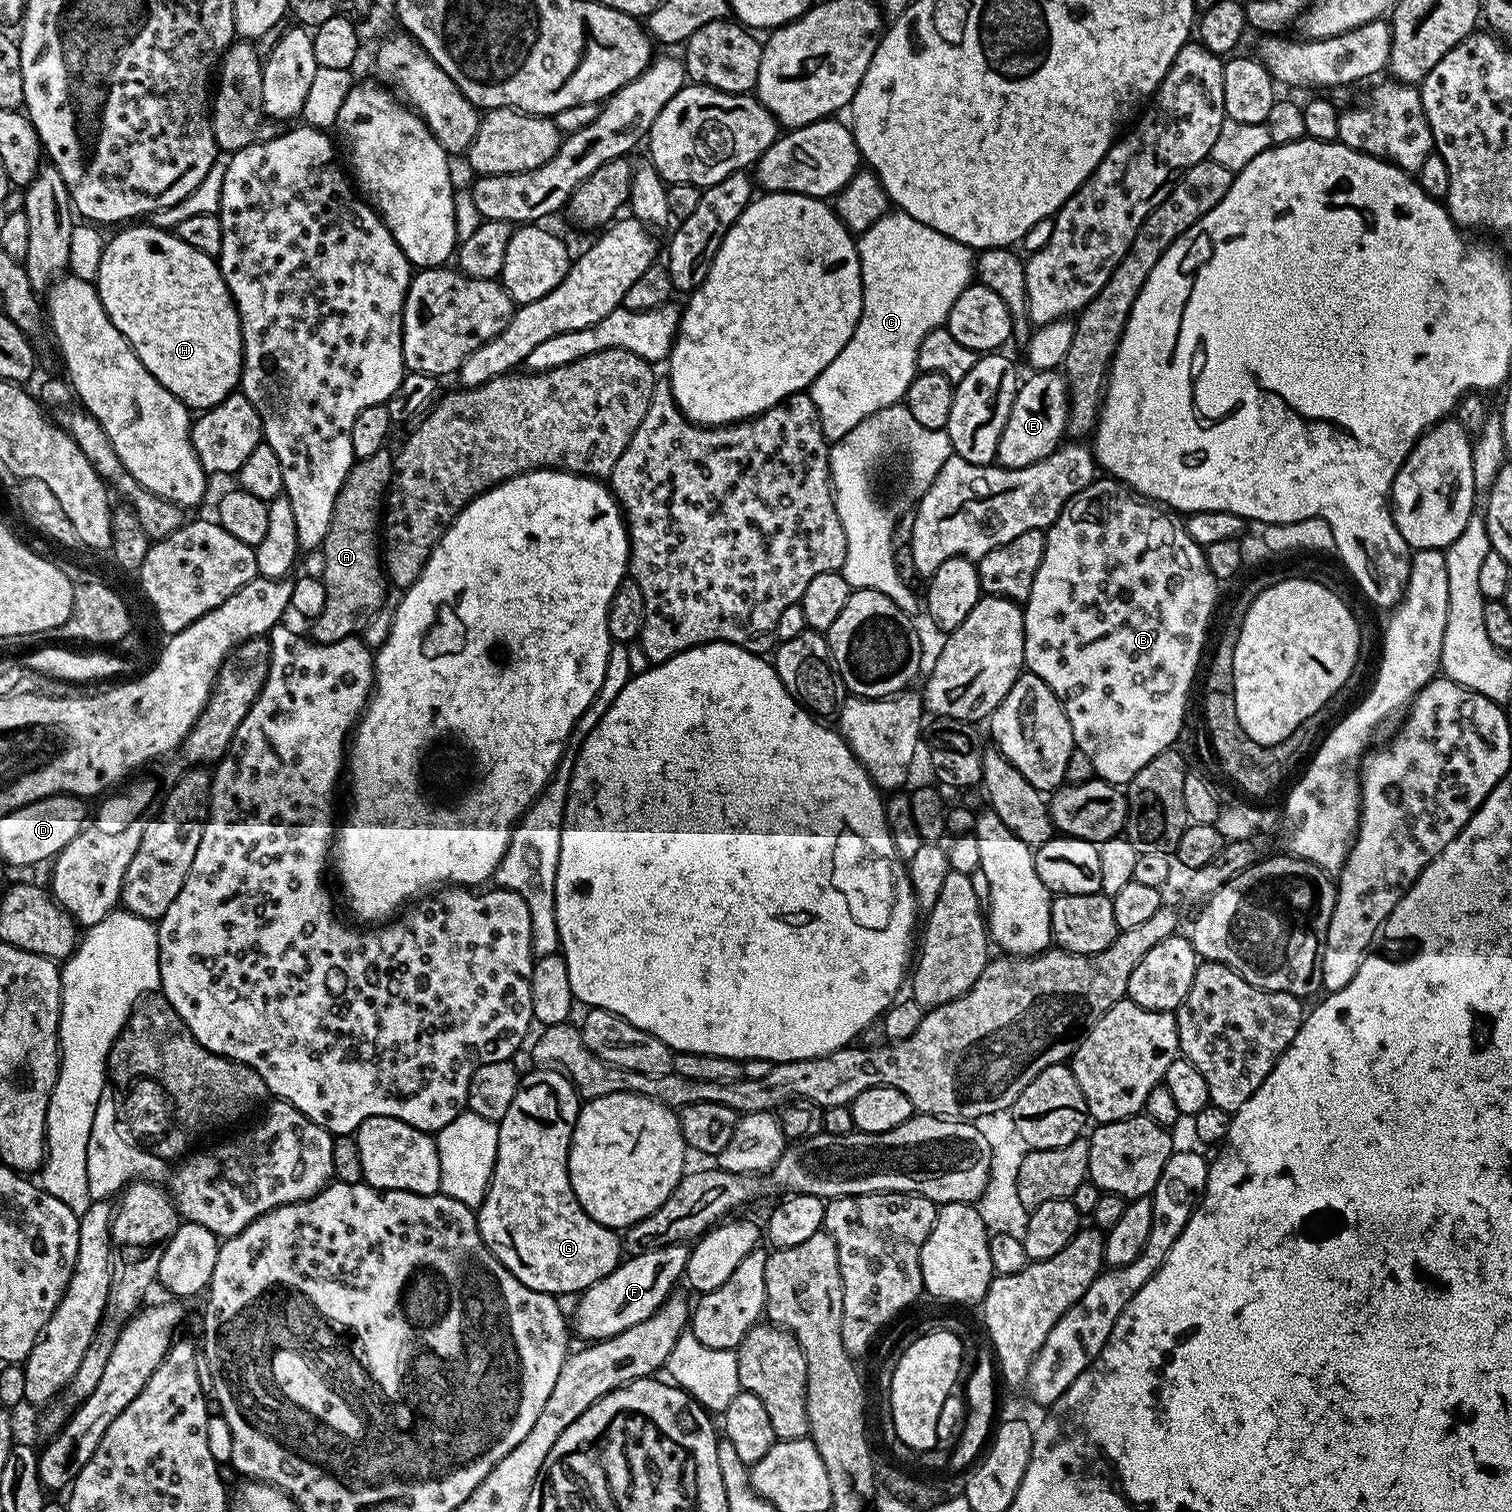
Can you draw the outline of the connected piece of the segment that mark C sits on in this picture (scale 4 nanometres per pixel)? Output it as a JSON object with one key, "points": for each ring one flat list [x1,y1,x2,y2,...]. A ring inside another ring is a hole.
{"points":[[899,210,888,211,878,222,859,233,855,245,862,274,862,314,850,342,846,342,838,358,818,374,810,389,824,437,829,442,850,434,850,430,854,430,858,422,870,418,870,414,903,401,910,382,918,375,916,359,922,338,947,321,950,306,958,302,958,294,974,280,973,249]]}

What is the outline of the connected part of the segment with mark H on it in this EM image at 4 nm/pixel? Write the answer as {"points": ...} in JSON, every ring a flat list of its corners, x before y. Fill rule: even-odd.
{"points":[[136,222,131,226,121,227,117,232,120,233,113,240,111,237,105,243,102,262,98,266,98,274,94,281,96,292,100,295,106,314,114,322,114,326,118,326,120,333,128,339,130,346,138,354,142,366,146,366,146,370,154,374,156,381,166,386,166,390,170,390,170,394,177,396,187,408,207,410,213,408,215,404,220,404,240,387,240,375,244,372,244,343,242,342,240,315,236,309,236,303,232,300,230,290,226,286,224,276,220,273,219,263,213,257,202,254,202,250,194,250,194,246,182,242,182,238,178,238,175,231,155,227,148,222]]}

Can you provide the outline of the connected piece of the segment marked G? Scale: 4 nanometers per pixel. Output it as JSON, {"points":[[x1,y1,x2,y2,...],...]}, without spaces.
{"points":[[543,1066,537,1072,525,1071,520,1078,518,1094,510,1102,510,1110,498,1121,498,1154,492,1180,476,1212,476,1225,482,1242,530,1290,560,1296,564,1292,585,1292,594,1282,606,1278,622,1263,622,1236,617,1229,607,1228,582,1210,572,1189,568,1173,568,1148,576,1119,582,1107,580,1093,563,1072]]}

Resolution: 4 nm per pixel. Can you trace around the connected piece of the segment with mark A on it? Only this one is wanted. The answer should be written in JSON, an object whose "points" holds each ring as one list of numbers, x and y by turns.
{"points":[[384,447,368,458,355,461,335,498,330,530,320,547,325,563,321,576,325,608,310,626,311,635,317,641,333,644,363,633,384,604,388,582,382,567,381,520,394,460,393,451]]}

